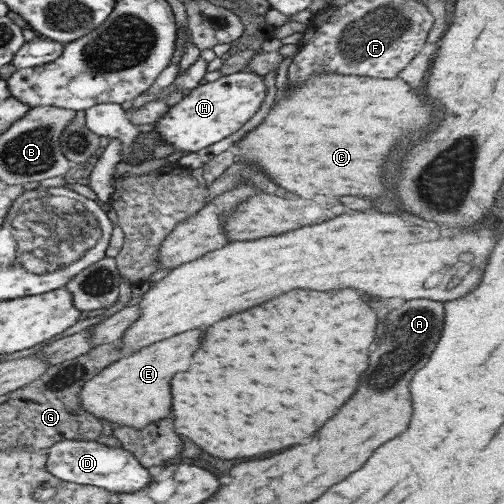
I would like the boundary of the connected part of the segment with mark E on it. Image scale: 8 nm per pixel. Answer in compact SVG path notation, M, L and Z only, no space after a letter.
M195 328L181 332L157 344L151 343L130 355L125 355L101 369L79 390L80 406L98 419L108 420L126 427L141 429L149 422L165 418L171 404L169 380L175 372L183 372L191 366L191 354L201 344L203 330Z

